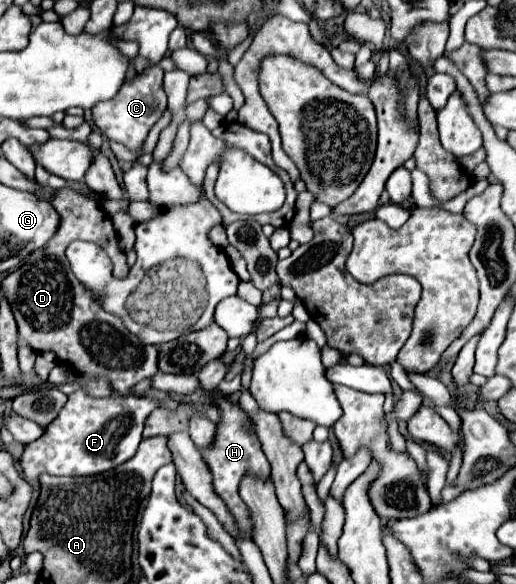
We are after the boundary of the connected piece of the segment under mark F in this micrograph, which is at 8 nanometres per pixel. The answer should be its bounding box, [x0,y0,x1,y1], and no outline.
[20,389,160,481]

